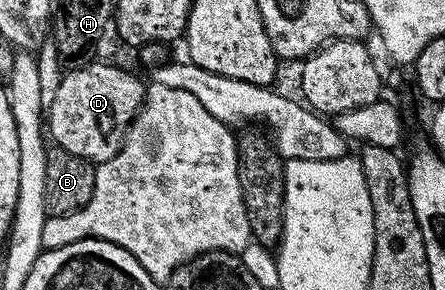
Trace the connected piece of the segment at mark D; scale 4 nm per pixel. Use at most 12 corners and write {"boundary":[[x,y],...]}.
{"boundary":[[129,70],[64,72],[50,140],[92,163],[123,146],[145,96]]}

